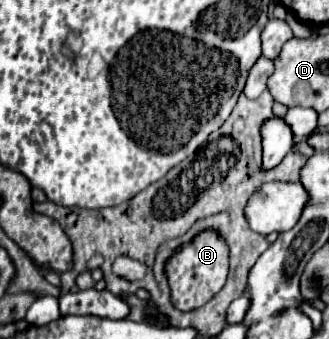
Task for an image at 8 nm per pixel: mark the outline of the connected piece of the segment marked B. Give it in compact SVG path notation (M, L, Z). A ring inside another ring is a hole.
M216 229L200 231L190 243L178 247L164 265L170 285L170 301L178 311L194 311L208 303L226 283L228 277L228 243Z

